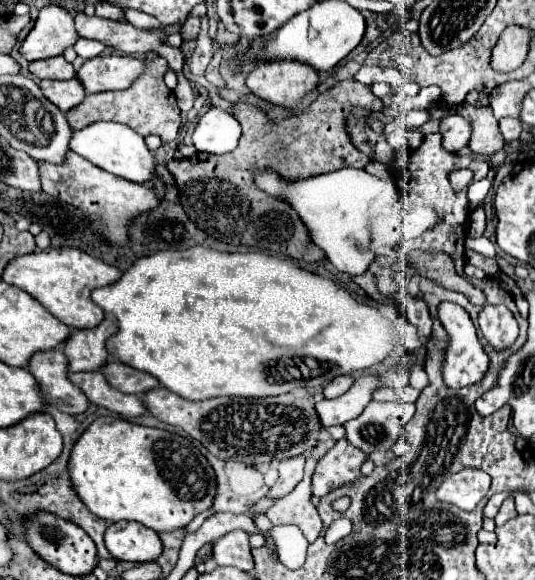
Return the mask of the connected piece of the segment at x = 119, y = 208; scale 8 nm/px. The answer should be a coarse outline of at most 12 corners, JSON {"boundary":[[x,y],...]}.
{"boundary":[[66,152],[38,162],[42,190],[90,214],[112,244],[158,206],[128,182]]}

